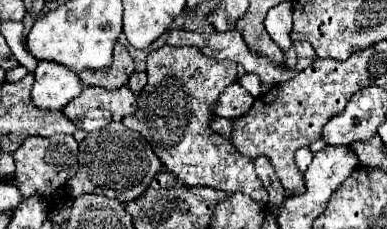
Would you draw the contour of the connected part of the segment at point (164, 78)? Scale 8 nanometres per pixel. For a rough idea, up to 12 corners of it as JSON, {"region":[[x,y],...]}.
{"region":[[161,46],[121,122],[185,186],[265,206],[253,158],[211,128],[233,60]]}

